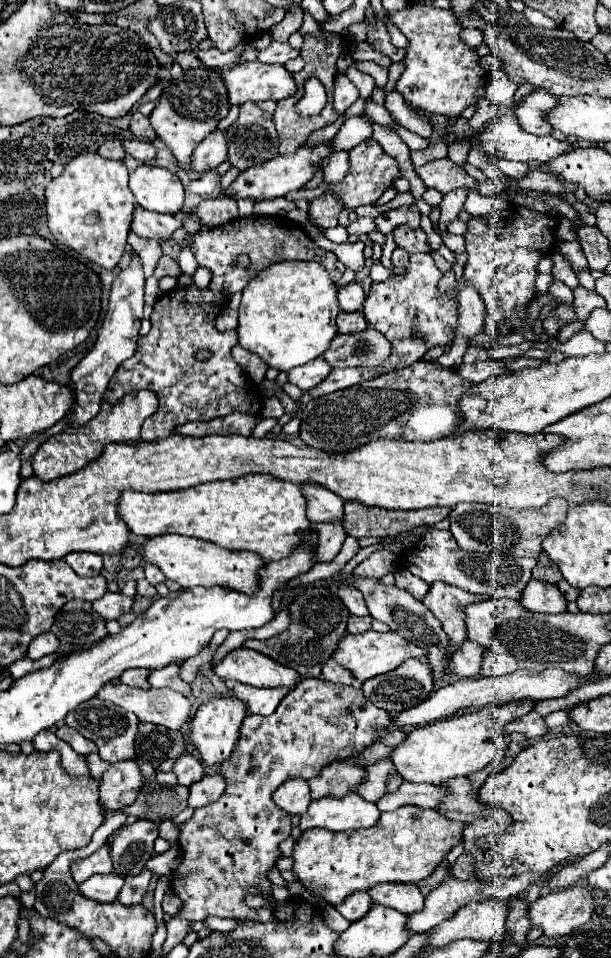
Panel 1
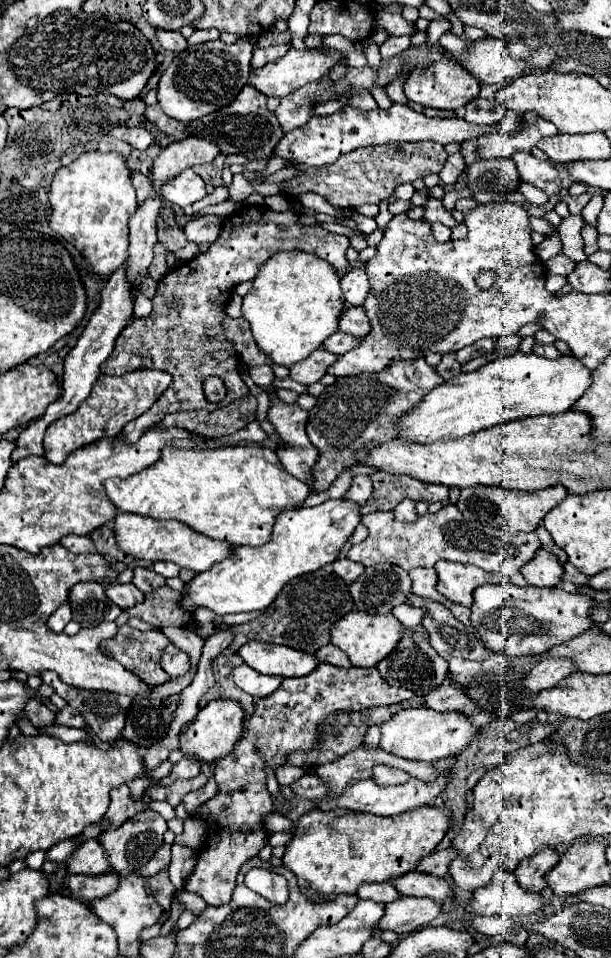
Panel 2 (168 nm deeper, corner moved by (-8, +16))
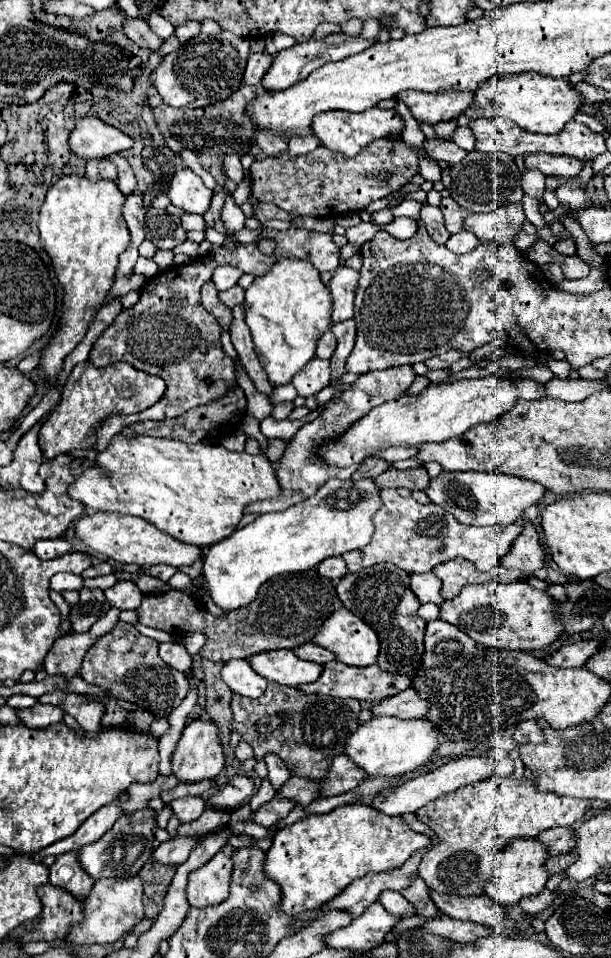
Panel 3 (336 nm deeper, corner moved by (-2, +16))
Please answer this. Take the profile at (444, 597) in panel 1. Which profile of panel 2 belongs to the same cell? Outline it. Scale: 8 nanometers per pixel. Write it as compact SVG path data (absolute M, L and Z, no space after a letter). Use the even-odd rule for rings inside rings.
M441 560L435 564L435 570L439 576L437 590L451 602L463 604L463 606L471 606L471 594L477 586L483 586L489 582L509 582L507 576L491 574L477 566L459 564L459 562Z

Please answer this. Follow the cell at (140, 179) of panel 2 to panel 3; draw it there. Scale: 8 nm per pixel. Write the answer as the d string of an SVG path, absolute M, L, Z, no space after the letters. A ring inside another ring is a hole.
M111 154L109 156L117 168L119 168L119 188L125 196L129 196L131 192L137 190L137 180L135 180L135 174L133 174L133 168L129 166L129 162L125 158L121 158L119 154Z

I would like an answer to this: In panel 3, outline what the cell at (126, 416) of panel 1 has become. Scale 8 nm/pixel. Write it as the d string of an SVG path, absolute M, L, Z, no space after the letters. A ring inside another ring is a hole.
M81 362L73 368L61 402L51 410L49 418L39 430L39 446L47 460L53 460L57 454L71 450L89 450L95 446L97 430L103 420L111 416L127 416L153 406L165 394L165 380L159 376L145 374L133 366L119 362L105 368L95 368L91 362Z

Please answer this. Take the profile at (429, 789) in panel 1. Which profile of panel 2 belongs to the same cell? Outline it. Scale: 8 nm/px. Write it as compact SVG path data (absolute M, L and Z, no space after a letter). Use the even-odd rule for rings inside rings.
M377 764L373 766L373 776L371 780L379 786L391 786L391 784L403 784L405 780L409 780L411 776L403 770L397 770L397 768L391 768L391 766L383 766L383 764Z

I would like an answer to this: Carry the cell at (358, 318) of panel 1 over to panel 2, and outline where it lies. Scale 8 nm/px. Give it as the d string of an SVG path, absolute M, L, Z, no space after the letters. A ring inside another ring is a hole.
M347 308L339 320L339 332L351 334L355 338L361 338L369 332L369 318L365 316L365 310L359 308Z

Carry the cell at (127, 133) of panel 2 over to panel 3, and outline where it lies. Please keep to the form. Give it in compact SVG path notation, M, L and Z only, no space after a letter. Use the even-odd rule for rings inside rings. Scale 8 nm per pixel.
M85 118L71 132L69 146L77 156L97 158L131 150L133 138L97 118Z

